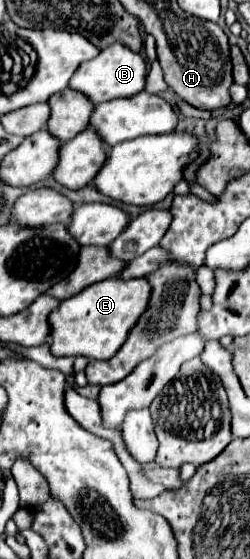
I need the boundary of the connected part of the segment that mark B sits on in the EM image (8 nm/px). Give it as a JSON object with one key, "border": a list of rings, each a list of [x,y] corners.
{"border":[[[115,42],[115,44],[107,46],[105,50],[101,50],[101,54],[95,56],[93,60],[83,62],[83,66],[79,66],[79,70],[75,70],[75,74],[69,82],[69,88],[79,90],[81,94],[87,94],[87,98],[97,106],[107,100],[129,98],[129,96],[139,94],[145,86],[145,72],[147,72],[145,60],[139,54],[131,52],[127,46]]]}

